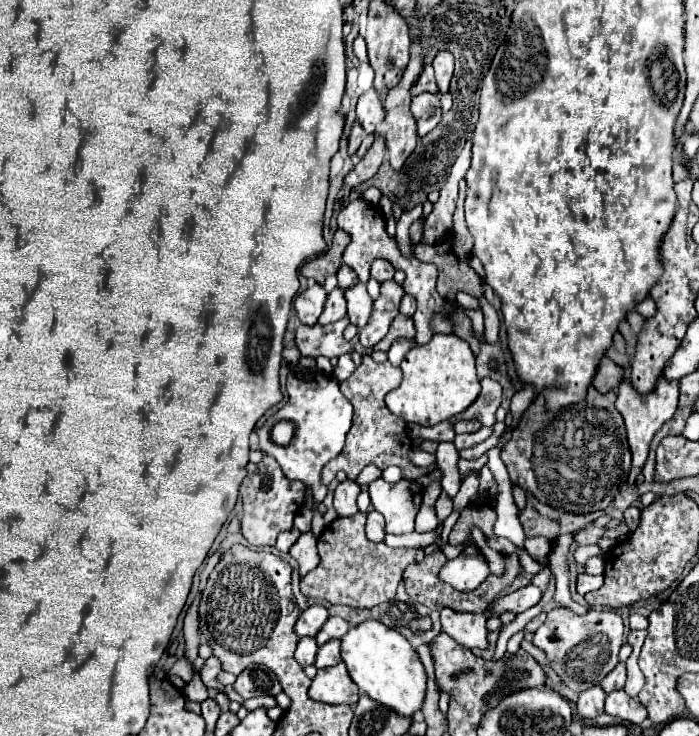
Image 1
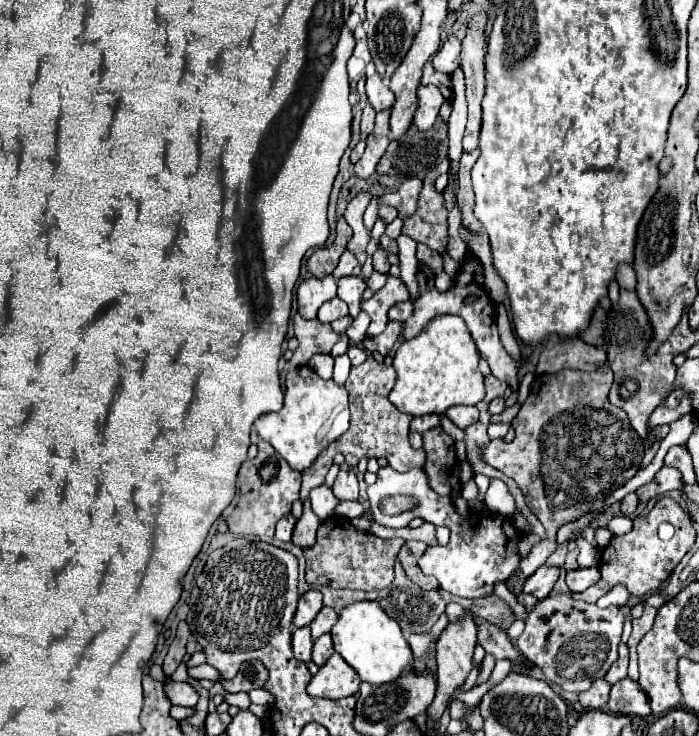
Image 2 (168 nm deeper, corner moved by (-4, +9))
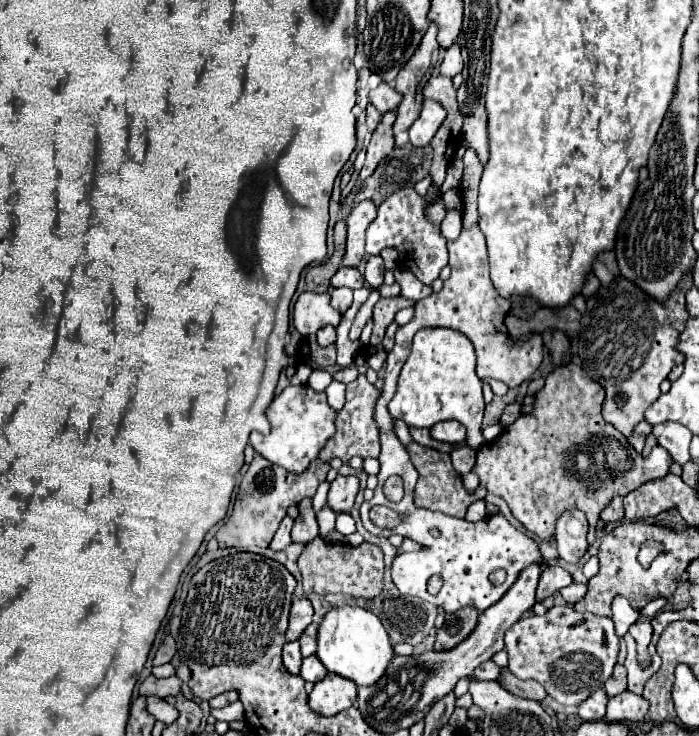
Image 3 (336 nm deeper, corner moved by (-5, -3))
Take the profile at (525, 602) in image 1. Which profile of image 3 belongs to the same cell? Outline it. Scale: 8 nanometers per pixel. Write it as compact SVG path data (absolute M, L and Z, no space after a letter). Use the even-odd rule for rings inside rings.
M545 566L541 572L541 578L539 578L539 586L537 586L537 602L545 600L547 596L551 596L571 584L573 584L573 578L567 570L563 570L561 566Z

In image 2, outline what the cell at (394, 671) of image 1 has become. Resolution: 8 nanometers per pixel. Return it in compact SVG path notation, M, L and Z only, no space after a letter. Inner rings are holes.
M356 602L342 608L338 624L330 630L334 640L334 650L358 672L360 680L370 684L390 684L396 682L404 672L414 670L412 648L404 638L400 624L392 620L378 602Z

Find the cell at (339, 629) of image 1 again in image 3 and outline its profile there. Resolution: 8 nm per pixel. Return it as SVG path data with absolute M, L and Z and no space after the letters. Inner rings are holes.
M309 624L309 626L303 630L303 634L299 636L301 656L303 656L303 658L315 654L315 632L317 632L317 624Z

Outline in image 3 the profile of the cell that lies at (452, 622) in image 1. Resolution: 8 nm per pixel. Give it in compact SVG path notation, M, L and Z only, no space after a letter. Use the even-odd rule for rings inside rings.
M507 668L501 670L501 676L499 676L499 682L503 684L505 690L513 692L515 696L521 696L521 698L527 698L527 700L535 700L535 702L543 702L547 692L543 690L543 686L535 680L515 680L515 676L511 676L511 672L507 672Z

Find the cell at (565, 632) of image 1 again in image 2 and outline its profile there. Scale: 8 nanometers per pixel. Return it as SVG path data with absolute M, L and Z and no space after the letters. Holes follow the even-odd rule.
M554 594L540 600L528 620L518 648L536 666L544 670L550 682L566 692L582 692L598 678L604 678L608 668L618 660L618 644L622 640L624 614L618 606L598 608L596 604L576 602L568 594Z

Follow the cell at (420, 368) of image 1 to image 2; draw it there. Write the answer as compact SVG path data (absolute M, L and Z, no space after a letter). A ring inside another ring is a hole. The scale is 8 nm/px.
M438 316L434 318L422 334L418 334L412 340L406 340L400 344L400 348L394 354L394 368L396 368L396 384L390 392L390 402L400 408L402 412L410 416L424 416L432 414L430 410L438 410L442 414L450 406L456 404L478 404L484 398L484 376L478 370L478 348L466 328L466 324L460 320L460 316Z

